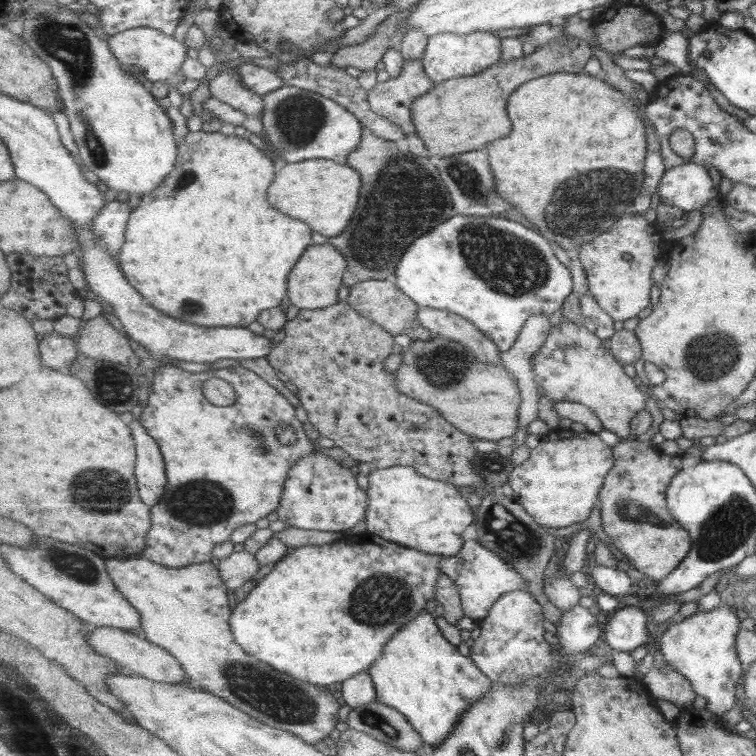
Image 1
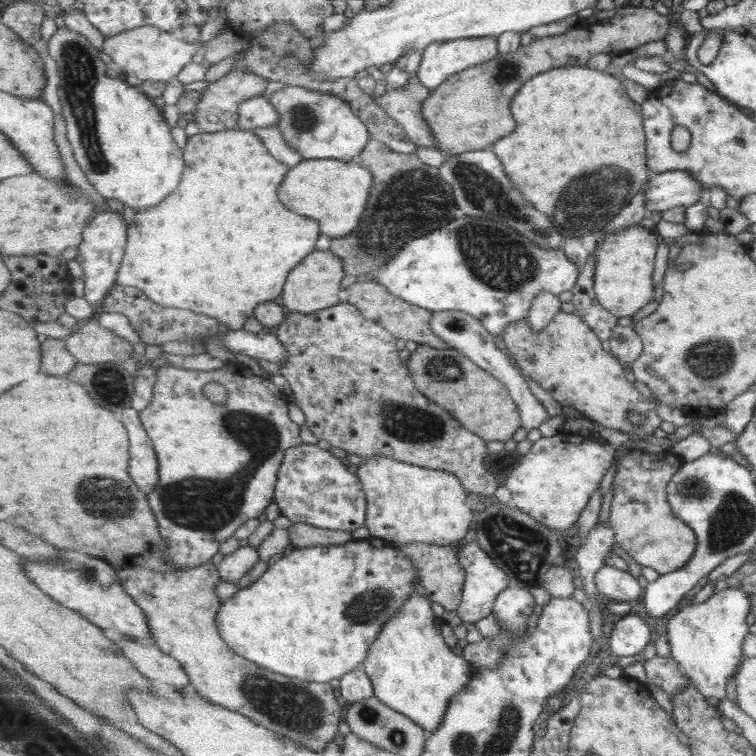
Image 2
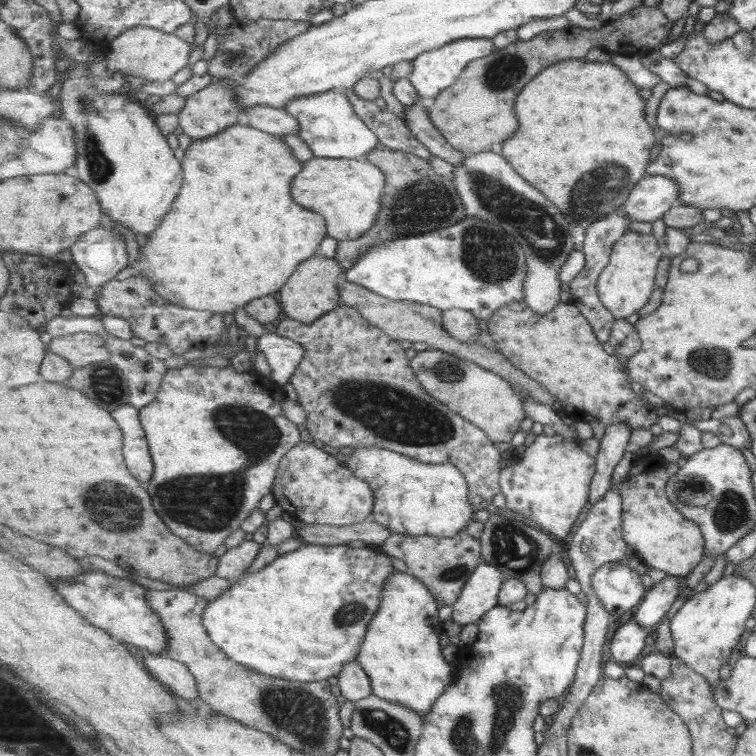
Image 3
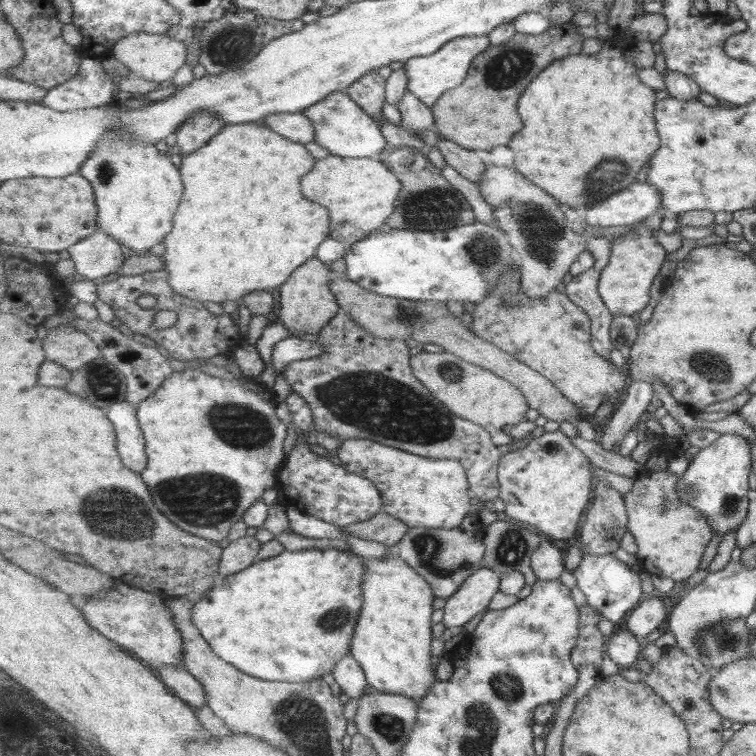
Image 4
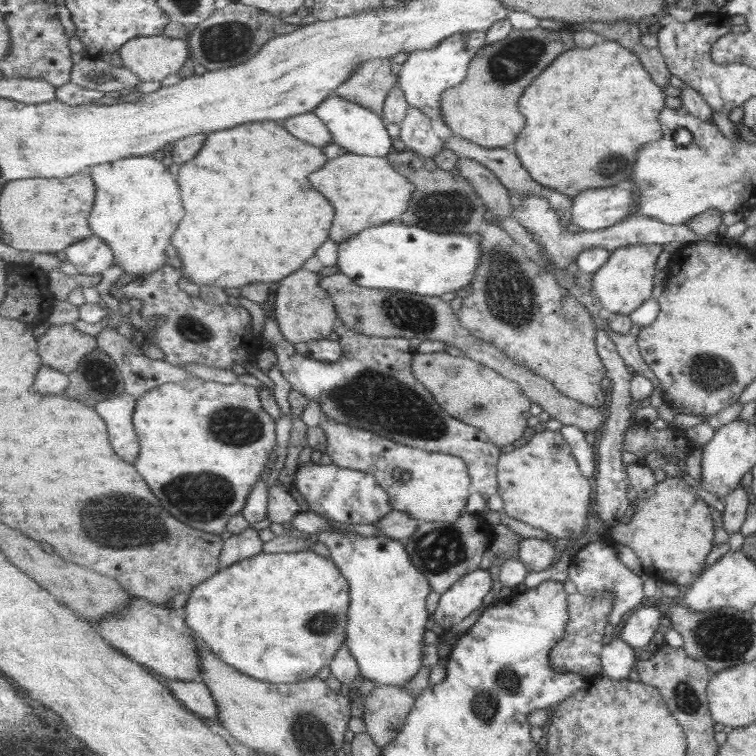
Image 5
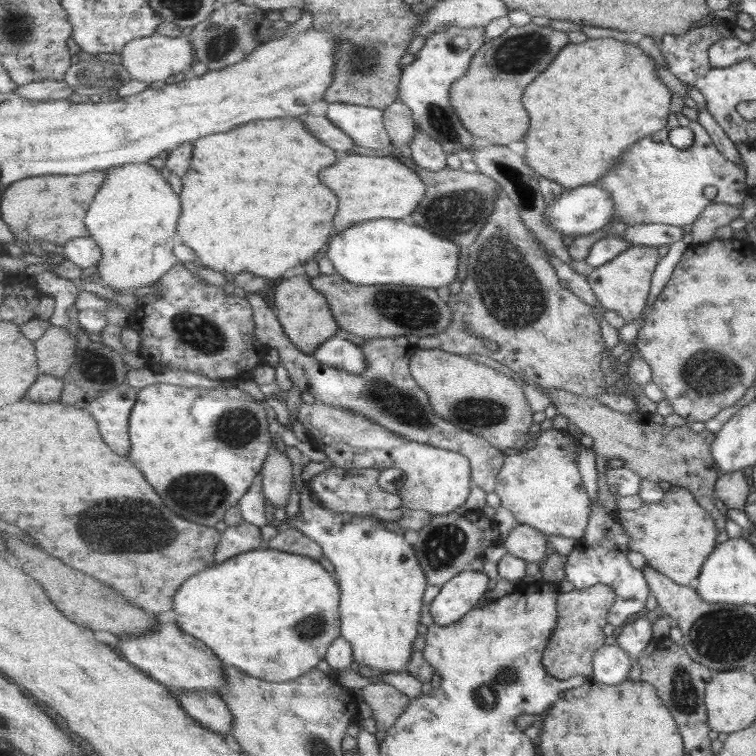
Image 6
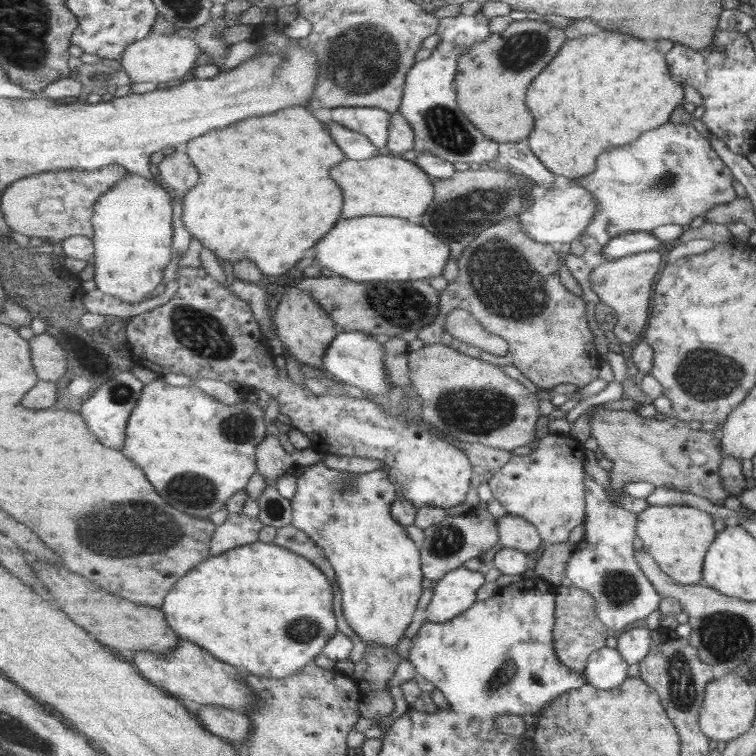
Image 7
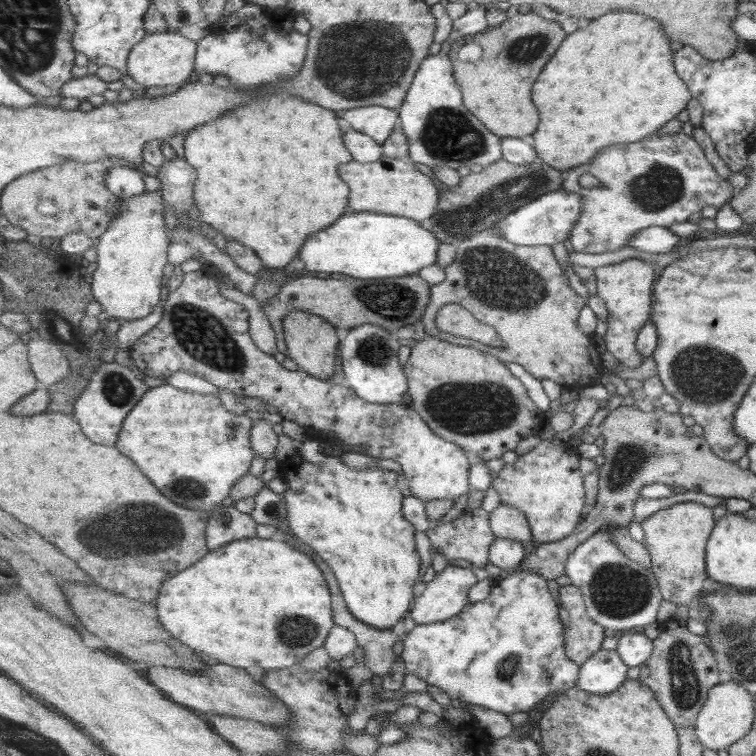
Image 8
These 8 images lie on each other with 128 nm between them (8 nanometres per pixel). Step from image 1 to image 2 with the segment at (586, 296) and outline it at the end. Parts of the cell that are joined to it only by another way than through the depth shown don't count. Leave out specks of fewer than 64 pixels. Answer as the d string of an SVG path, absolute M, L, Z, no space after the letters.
M591 254L587 265L580 269L577 285L572 289L575 312L597 333L603 340L609 340L614 330L619 326L619 317L606 309L598 299L594 290L595 268L597 259Z

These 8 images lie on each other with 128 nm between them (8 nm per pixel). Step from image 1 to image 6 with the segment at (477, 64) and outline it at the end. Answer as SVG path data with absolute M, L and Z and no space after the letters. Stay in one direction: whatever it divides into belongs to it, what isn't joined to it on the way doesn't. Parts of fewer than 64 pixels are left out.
M445 23L437 34L425 40L423 48L415 55L415 60L404 67L401 76L399 100L411 108L416 126L433 136L448 156L469 152L480 143L463 125L453 106L452 86L469 70L473 56L486 43L485 34L486 27L467 28Z

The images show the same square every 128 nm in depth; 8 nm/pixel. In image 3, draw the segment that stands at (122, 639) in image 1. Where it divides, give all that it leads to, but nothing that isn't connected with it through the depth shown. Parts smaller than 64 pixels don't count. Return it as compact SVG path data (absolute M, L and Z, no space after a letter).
M145 653L143 666L175 695L195 700L200 698L195 675L189 667L167 655Z

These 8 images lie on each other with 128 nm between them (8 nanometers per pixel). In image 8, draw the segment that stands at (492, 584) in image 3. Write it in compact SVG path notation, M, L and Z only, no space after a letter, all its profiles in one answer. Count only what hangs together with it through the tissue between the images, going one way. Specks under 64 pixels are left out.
M447 564L431 581L409 612L417 625L443 623L460 614L469 604L469 590L477 584L473 567Z

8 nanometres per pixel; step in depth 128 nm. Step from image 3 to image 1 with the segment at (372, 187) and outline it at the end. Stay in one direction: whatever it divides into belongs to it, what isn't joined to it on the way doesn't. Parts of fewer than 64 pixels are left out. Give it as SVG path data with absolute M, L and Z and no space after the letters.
M314 159L285 163L279 167L275 183L269 187L268 200L280 212L311 225L315 232L329 238L339 236L355 217L361 201L363 178L348 164Z

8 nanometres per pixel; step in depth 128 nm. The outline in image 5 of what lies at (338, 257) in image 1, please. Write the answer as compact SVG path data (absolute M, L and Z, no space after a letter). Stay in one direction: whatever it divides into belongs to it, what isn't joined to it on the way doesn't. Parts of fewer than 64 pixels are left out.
M300 268L280 282L276 292L275 317L285 339L294 344L321 340L331 332L336 331L339 321L337 308L332 296L320 286L321 276Z

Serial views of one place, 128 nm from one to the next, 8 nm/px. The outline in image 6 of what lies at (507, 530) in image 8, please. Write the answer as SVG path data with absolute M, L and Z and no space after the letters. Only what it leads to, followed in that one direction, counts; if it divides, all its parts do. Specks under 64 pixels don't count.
M518 523L511 529L503 545L507 552L537 564L539 560L546 560L547 555L547 535L539 529L529 524Z

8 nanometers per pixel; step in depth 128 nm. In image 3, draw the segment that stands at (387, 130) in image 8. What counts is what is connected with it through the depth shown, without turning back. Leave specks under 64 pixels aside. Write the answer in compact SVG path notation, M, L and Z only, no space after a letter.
M340 91L321 92L313 96L301 96L291 100L284 108L299 121L299 136L302 141L309 146L314 157L333 159L365 159L367 155L377 149L381 144L376 132L365 124L364 120L357 114L349 97Z

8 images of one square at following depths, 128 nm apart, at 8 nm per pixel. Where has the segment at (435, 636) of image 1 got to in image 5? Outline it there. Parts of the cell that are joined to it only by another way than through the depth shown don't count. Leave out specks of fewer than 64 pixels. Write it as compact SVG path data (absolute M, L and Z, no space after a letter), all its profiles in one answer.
M349 530L321 531L317 533L318 541L327 546L337 568L344 573L352 592L352 604L347 620L347 646L356 657L365 679L379 685L391 685L404 688L421 670L421 650L425 643L425 626L429 622L427 596L431 594L432 585L428 576L413 563L412 556L405 548L405 541L387 536L361 536Z

